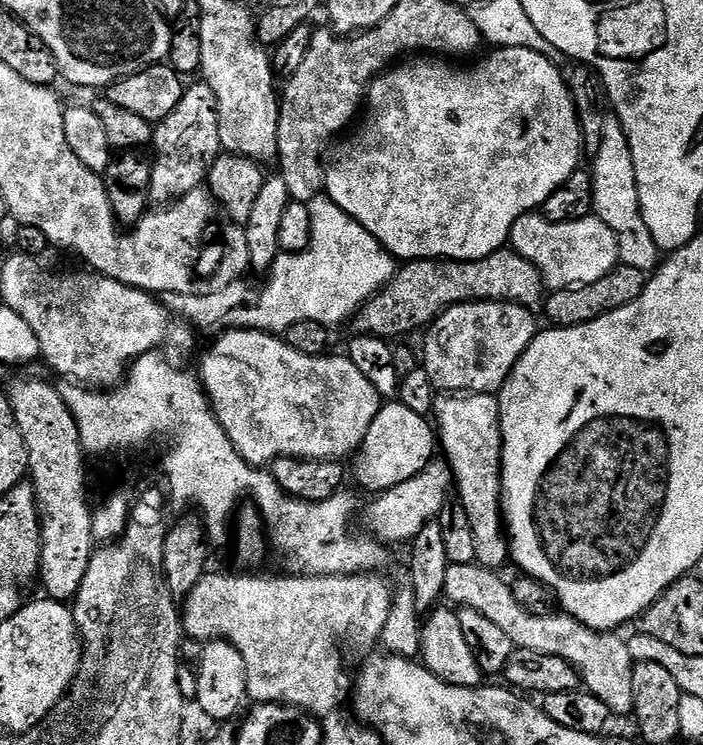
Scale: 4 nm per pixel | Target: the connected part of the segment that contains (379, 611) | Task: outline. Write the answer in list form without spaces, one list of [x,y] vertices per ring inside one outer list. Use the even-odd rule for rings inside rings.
[[[215,570],[204,575],[190,594],[182,601],[182,628],[199,642],[227,640],[229,644],[242,654],[246,662],[246,696],[256,704],[290,704],[294,708],[311,714],[316,718],[333,715],[340,704],[340,695],[350,684],[350,676],[344,673],[344,639],[347,638],[356,648],[368,648],[379,641],[382,630],[386,626],[386,618],[390,618],[390,610],[394,599],[394,588],[388,585],[388,580],[379,571],[355,572],[349,576],[313,576],[311,574],[295,574],[296,576],[223,576]]]

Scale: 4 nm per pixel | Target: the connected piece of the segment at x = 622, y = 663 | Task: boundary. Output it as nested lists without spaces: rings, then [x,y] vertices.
[[[449,564],[446,570],[446,584],[444,586],[444,596],[453,605],[460,608],[470,608],[478,610],[490,622],[495,622],[509,637],[510,642],[517,648],[529,648],[530,650],[542,650],[542,654],[554,654],[560,658],[566,658],[576,667],[580,673],[583,687],[587,691],[593,692],[598,698],[606,702],[608,708],[617,717],[629,715],[632,712],[634,702],[634,661],[628,649],[628,641],[624,636],[620,637],[615,631],[600,632],[596,628],[586,626],[578,622],[576,617],[567,614],[551,614],[548,617],[538,617],[528,614],[521,597],[512,593],[512,588],[500,577],[499,571],[484,568],[482,565],[474,564]]]

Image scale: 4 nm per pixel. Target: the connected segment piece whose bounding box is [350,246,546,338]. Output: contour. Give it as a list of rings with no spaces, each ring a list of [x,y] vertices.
[[[508,246],[478,261],[409,260],[397,267],[387,286],[361,305],[350,326],[356,334],[404,338],[407,332],[419,333],[427,329],[432,321],[455,304],[465,304],[471,300],[505,300],[511,304],[536,306],[545,296],[544,278],[538,266]]]

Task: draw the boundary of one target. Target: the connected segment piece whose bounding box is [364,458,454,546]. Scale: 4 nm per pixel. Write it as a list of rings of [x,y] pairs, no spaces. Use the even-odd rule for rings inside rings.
[[[443,458],[433,459],[425,463],[421,472],[413,471],[407,478],[401,479],[392,488],[375,497],[376,500],[364,512],[364,520],[369,524],[371,535],[385,545],[410,542],[422,530],[422,526],[440,515],[442,506],[450,499],[450,489],[453,487],[452,469]]]

